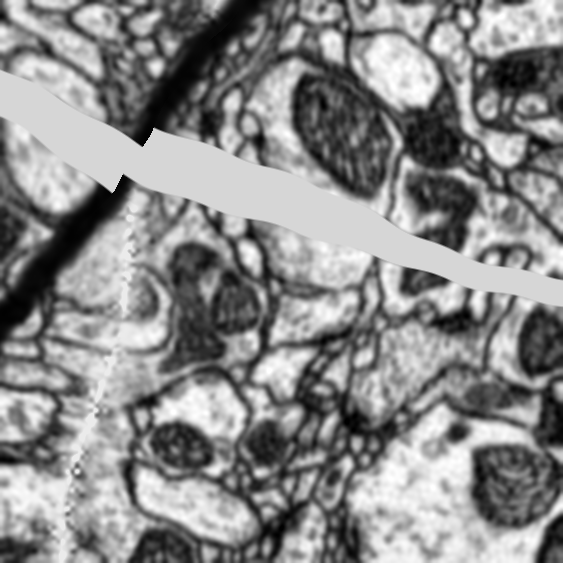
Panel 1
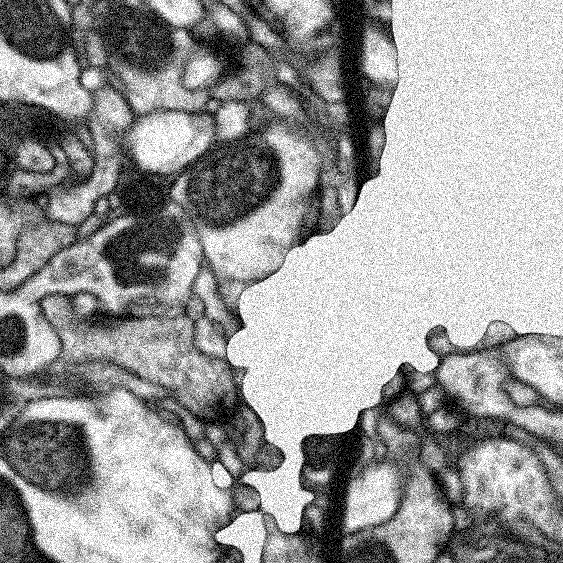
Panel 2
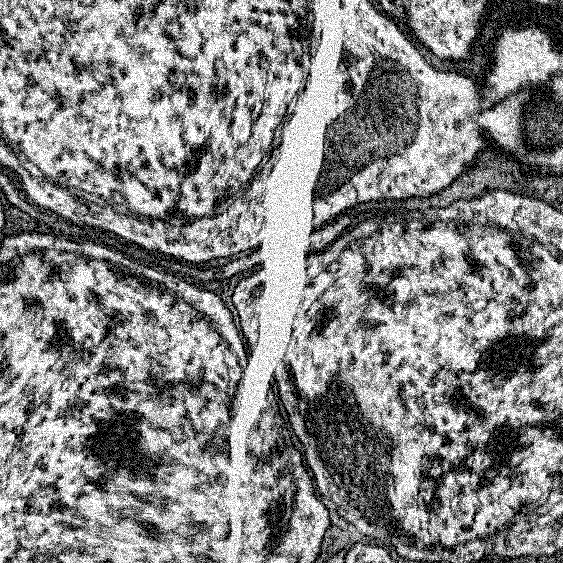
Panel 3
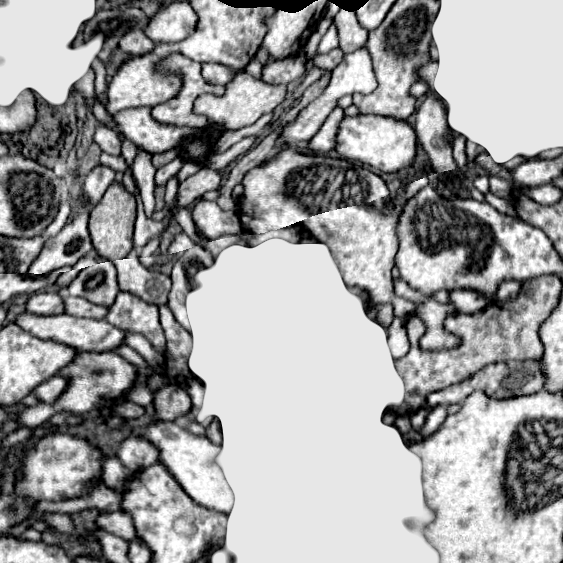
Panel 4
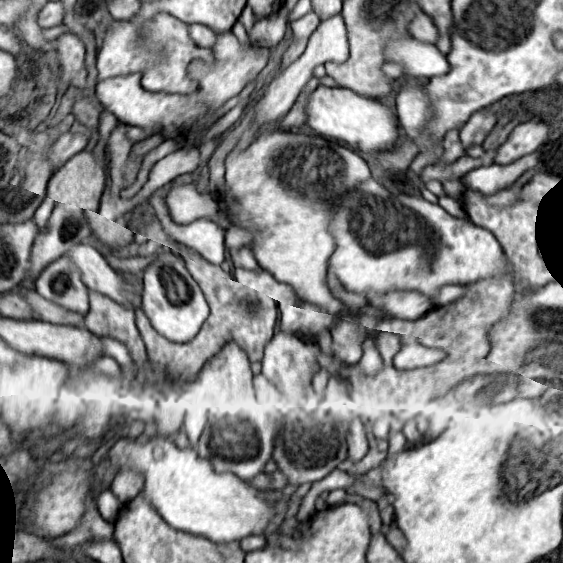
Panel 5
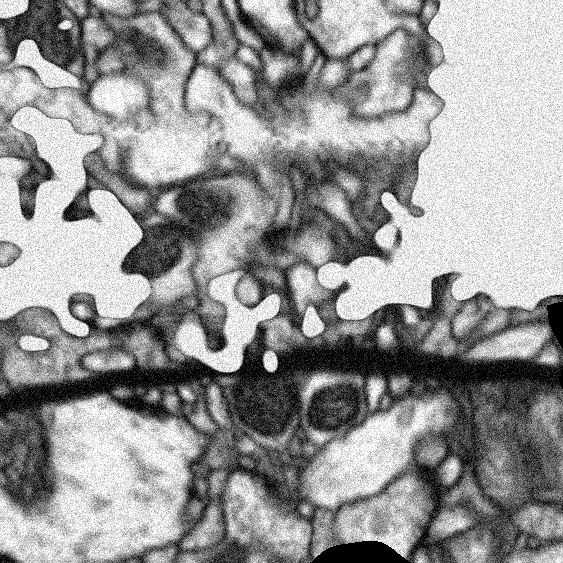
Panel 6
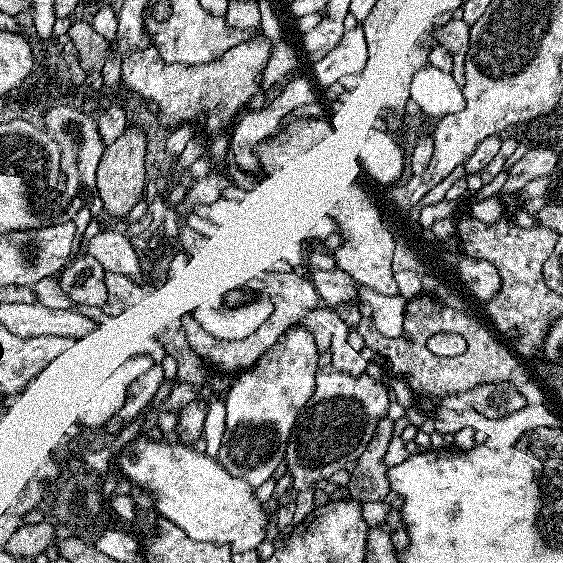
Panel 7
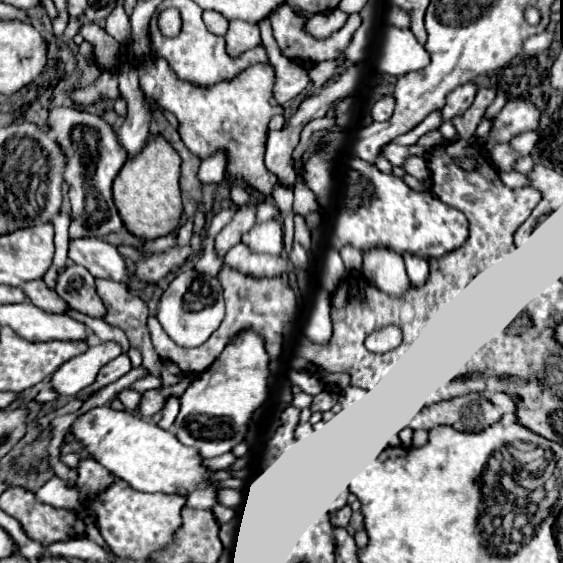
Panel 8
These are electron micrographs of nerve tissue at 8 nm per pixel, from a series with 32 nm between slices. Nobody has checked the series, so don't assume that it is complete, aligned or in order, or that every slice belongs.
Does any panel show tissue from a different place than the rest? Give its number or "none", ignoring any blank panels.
3

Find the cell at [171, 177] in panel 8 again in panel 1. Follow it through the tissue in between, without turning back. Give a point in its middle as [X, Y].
[88, 266]

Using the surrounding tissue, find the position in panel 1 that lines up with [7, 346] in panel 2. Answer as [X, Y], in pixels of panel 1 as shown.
[537, 357]

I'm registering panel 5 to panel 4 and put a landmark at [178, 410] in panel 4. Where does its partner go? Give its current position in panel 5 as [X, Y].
[173, 422]

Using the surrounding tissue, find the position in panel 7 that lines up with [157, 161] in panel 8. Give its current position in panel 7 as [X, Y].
[132, 142]

